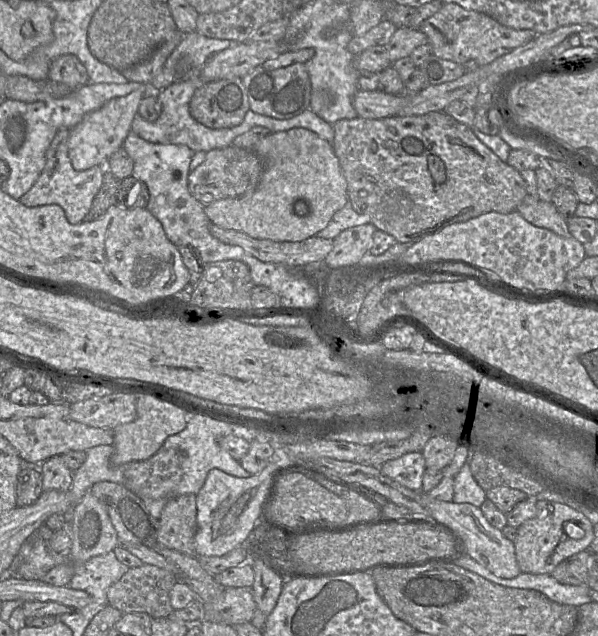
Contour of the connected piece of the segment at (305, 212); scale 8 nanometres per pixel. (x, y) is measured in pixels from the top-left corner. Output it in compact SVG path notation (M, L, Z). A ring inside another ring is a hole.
M294 128L271 133L254 143L250 151L255 153L263 164L258 184L252 191L240 197L221 199L206 205L204 211L211 223L224 229L243 232L254 239L300 242L316 236L329 224L334 214L347 203L347 182L333 146L313 131Z

